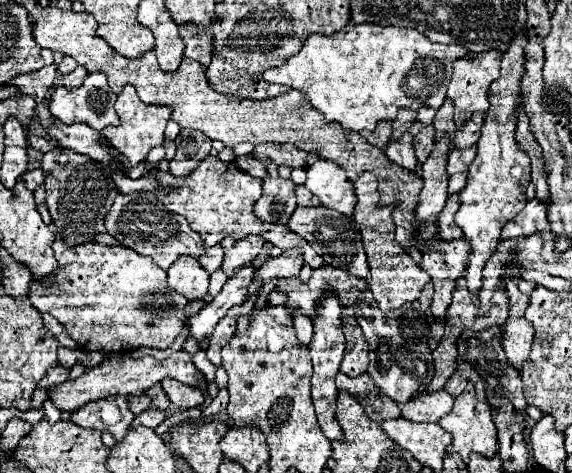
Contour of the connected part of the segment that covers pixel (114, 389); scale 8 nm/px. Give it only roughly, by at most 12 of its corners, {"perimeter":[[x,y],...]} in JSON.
{"perimeter":[[184,350],[166,360],[106,356],[76,380],[50,388],[74,412],[110,398],[138,396],[164,378],[198,386]]}

